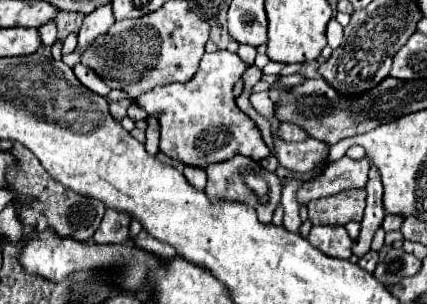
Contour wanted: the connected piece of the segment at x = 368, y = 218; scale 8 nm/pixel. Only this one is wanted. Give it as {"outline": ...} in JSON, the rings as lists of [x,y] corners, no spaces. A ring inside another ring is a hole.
{"outline":[[[374,165],[370,169],[370,181],[366,183],[366,191],[368,191],[368,199],[366,199],[368,205],[366,205],[366,211],[364,211],[364,219],[360,223],[360,235],[352,245],[352,253],[358,255],[358,257],[362,257],[362,255],[366,255],[366,251],[370,251],[372,237],[374,237],[376,229],[382,225],[384,215],[386,215],[386,209],[384,209],[384,203],[382,203],[380,173]]]}

